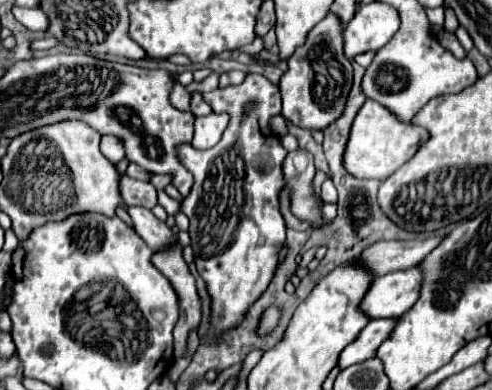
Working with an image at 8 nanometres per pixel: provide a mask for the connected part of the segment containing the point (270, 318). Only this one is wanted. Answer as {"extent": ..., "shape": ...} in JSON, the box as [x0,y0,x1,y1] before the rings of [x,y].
{"extent":[257,305,281,337],"shape":[[[275,305],[267,307],[267,309],[265,309],[265,313],[261,315],[261,321],[259,321],[259,329],[257,329],[257,333],[259,333],[261,337],[271,335],[271,333],[277,329],[279,319],[281,319],[281,309],[279,309],[279,307],[275,307]]]}

